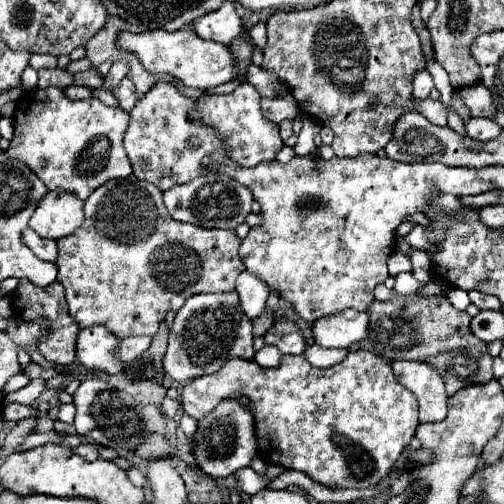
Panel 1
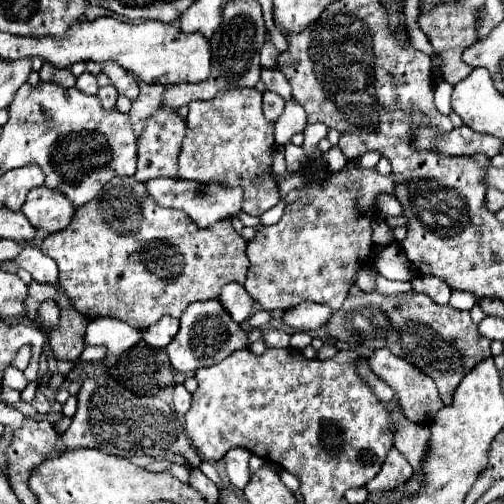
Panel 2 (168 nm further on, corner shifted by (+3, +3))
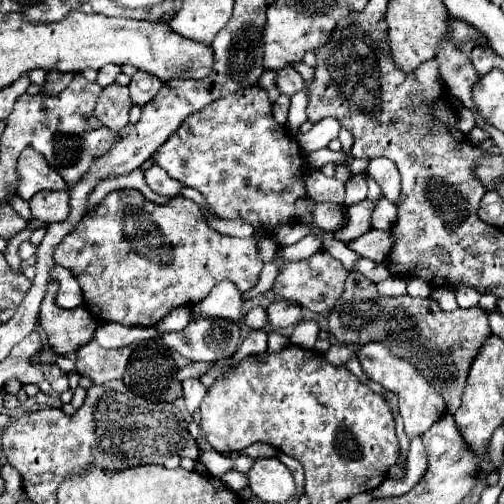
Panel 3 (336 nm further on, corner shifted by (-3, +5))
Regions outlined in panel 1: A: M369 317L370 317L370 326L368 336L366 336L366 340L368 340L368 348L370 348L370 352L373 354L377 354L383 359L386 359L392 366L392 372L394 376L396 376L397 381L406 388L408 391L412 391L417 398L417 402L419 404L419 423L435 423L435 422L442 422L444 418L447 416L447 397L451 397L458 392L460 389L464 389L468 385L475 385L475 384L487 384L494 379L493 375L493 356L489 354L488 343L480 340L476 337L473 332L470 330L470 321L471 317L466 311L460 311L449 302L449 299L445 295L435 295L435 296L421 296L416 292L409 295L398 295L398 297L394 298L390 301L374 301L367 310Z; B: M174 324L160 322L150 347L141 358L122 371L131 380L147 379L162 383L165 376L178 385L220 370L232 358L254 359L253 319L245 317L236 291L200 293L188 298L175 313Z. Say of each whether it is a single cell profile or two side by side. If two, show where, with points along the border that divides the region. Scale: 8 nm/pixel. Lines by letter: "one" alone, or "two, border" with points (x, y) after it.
A: two, border (390, 362), (404, 359), (425, 361), (432, 364), (444, 379), (445, 394), (447, 396)
B: two, border (169, 327), (166, 348), (161, 362), (165, 375)

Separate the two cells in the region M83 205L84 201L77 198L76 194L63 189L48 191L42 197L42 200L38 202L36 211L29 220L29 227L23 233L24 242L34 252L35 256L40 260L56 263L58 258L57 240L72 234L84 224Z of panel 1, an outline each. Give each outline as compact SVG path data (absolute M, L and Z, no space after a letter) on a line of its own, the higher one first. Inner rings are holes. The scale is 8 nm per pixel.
M63 189L48 191L38 202L29 227L41 238L57 241L84 224L84 201Z
M28 227L24 230L23 239L28 248L34 252L34 255L40 260L56 263L58 258L58 243L52 239L41 238Z

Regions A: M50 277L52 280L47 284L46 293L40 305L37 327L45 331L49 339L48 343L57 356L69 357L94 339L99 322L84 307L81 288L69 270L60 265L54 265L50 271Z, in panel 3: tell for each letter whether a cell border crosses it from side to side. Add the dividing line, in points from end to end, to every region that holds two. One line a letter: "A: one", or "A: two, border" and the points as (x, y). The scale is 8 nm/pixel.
A: two, border (52, 280), (58, 283), (55, 301), (60, 306), (73, 308), (82, 305)

